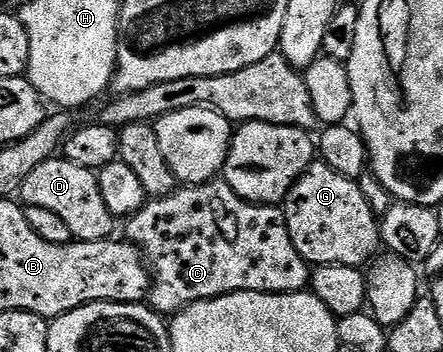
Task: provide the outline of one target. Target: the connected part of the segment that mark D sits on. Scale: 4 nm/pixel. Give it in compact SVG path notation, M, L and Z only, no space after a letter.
M65 157L46 159L35 167L24 180L20 199L26 207L39 207L56 213L56 217L61 217L64 225L68 225L75 240L91 243L111 238L115 234L116 221L104 205L97 174L84 169L84 165L72 165L72 161Z

